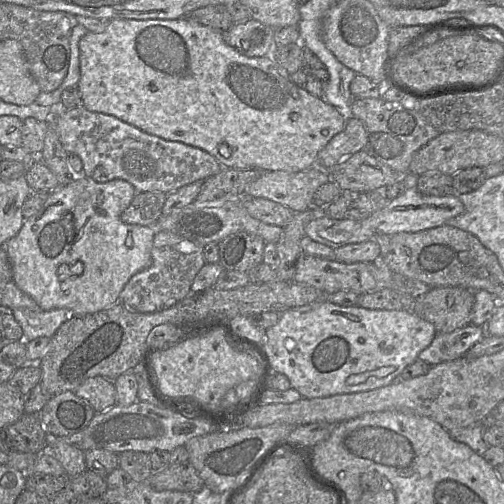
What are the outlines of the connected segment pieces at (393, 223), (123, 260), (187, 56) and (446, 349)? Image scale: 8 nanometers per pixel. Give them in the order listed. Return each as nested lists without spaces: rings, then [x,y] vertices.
[[[409,188],[366,219],[333,219],[326,214],[319,215],[306,224],[305,233],[313,241],[337,249],[348,244],[371,240],[377,234],[392,236],[401,232],[412,233],[442,226],[447,220],[462,214],[464,210],[464,205],[456,194],[427,196],[421,194],[417,188]]]
[[[78,175],[70,184],[58,186],[49,194],[42,209],[26,219],[19,233],[4,245],[17,287],[46,311],[67,309],[74,315],[88,315],[119,302],[119,296],[130,278],[152,263],[151,250],[156,229],[127,224],[121,219],[135,194],[133,185],[125,180],[101,183],[86,175]]]
[[[180,18],[180,19],[145,19],[145,20],[136,20],[136,19],[113,19],[109,23],[108,27],[101,33],[94,33],[88,31],[86,35],[84,35],[79,44],[80,48],[80,79],[77,84],[78,89],[82,94],[82,107],[87,110],[93,112],[104,113],[107,115],[112,115],[119,120],[126,122],[130,125],[137,127],[138,129],[156,135],[162,139],[169,141],[177,141],[181,142],[193,147],[200,148],[210,155],[212,155],[219,163],[224,166],[224,169],[236,169],[236,170],[260,170],[260,171],[286,171],[286,172],[298,172],[303,171],[308,168],[317,165],[318,162],[318,154],[319,152],[325,148],[325,146],[329,143],[329,141],[339,132],[343,131],[347,122],[347,119],[337,110],[336,107],[329,104],[325,101],[324,98],[316,97],[301,86],[297,85],[292,81],[291,76],[281,68],[270,56],[264,57],[247,57],[240,52],[238,52],[235,48],[228,45],[223,37],[223,33],[221,31],[215,30],[213,28],[201,25],[196,21],[190,20],[188,18]]]
[[[472,323],[452,332],[439,333],[432,343],[419,353],[418,358],[431,366],[459,359],[486,335],[486,325],[476,326]]]

